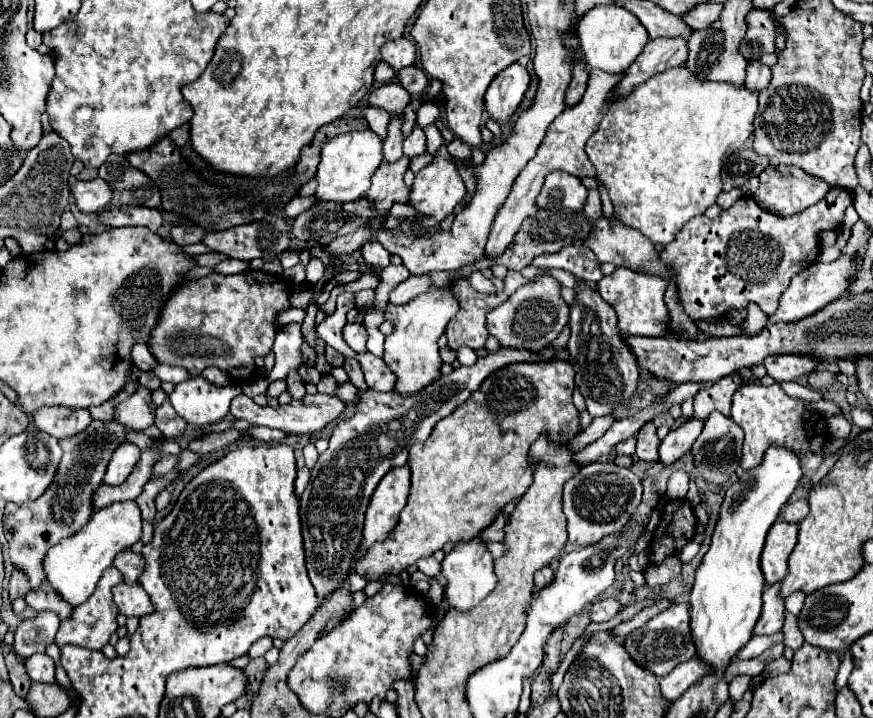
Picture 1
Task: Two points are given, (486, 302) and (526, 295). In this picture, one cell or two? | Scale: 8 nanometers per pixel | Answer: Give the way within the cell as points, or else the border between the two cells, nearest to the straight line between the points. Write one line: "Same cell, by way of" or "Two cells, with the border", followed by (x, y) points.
Two cells, with the border (490, 336), (485, 324), (486, 315), (493, 308), (508, 300), (509, 296), (512, 296), (528, 281)

